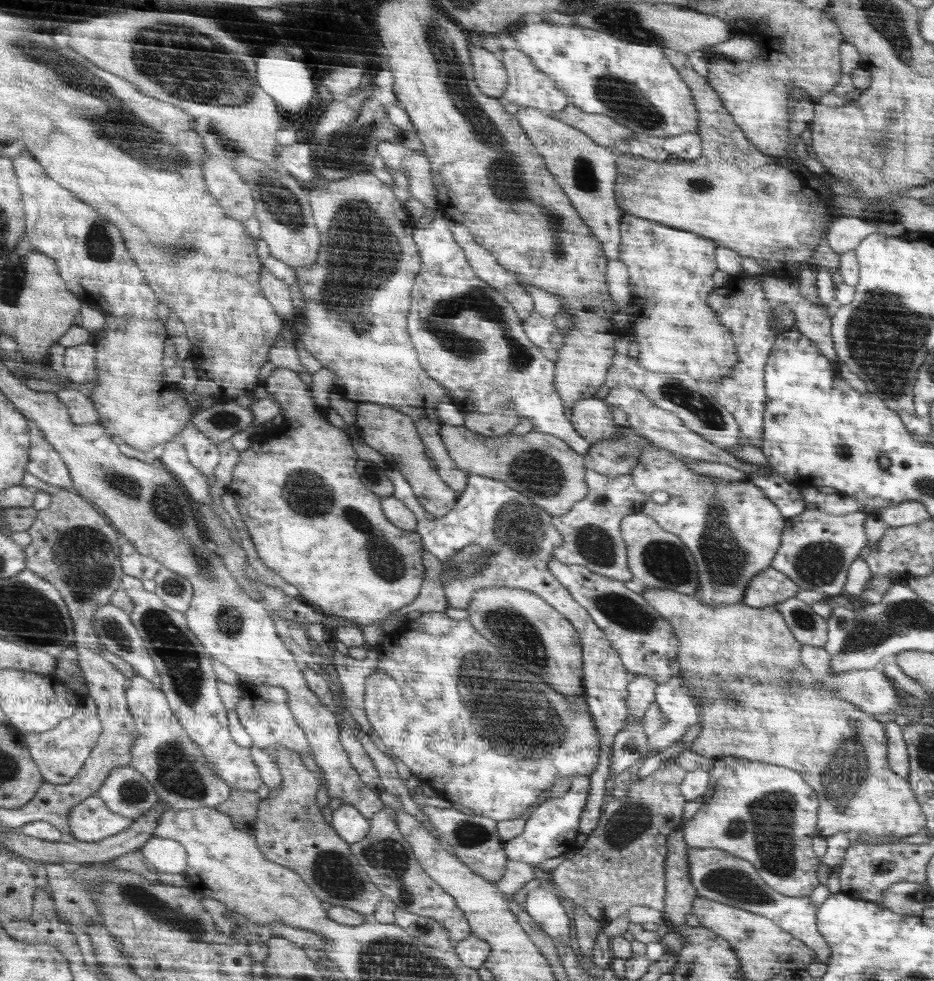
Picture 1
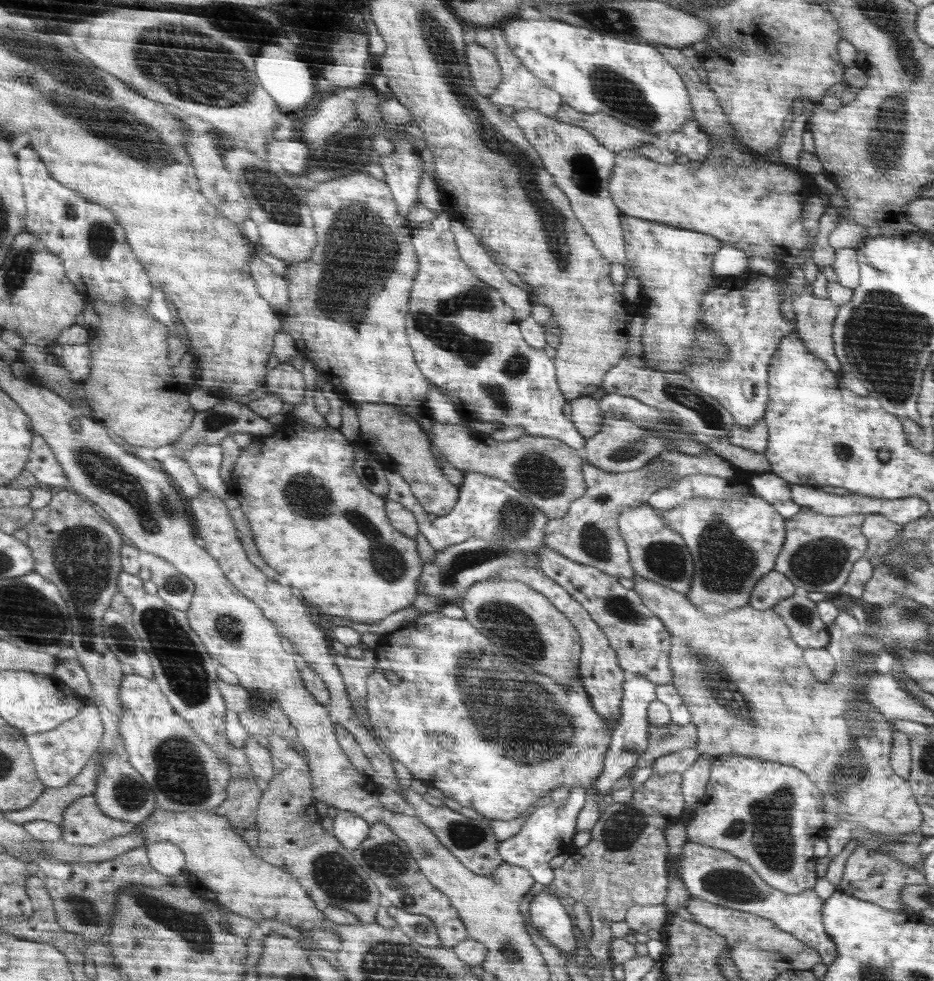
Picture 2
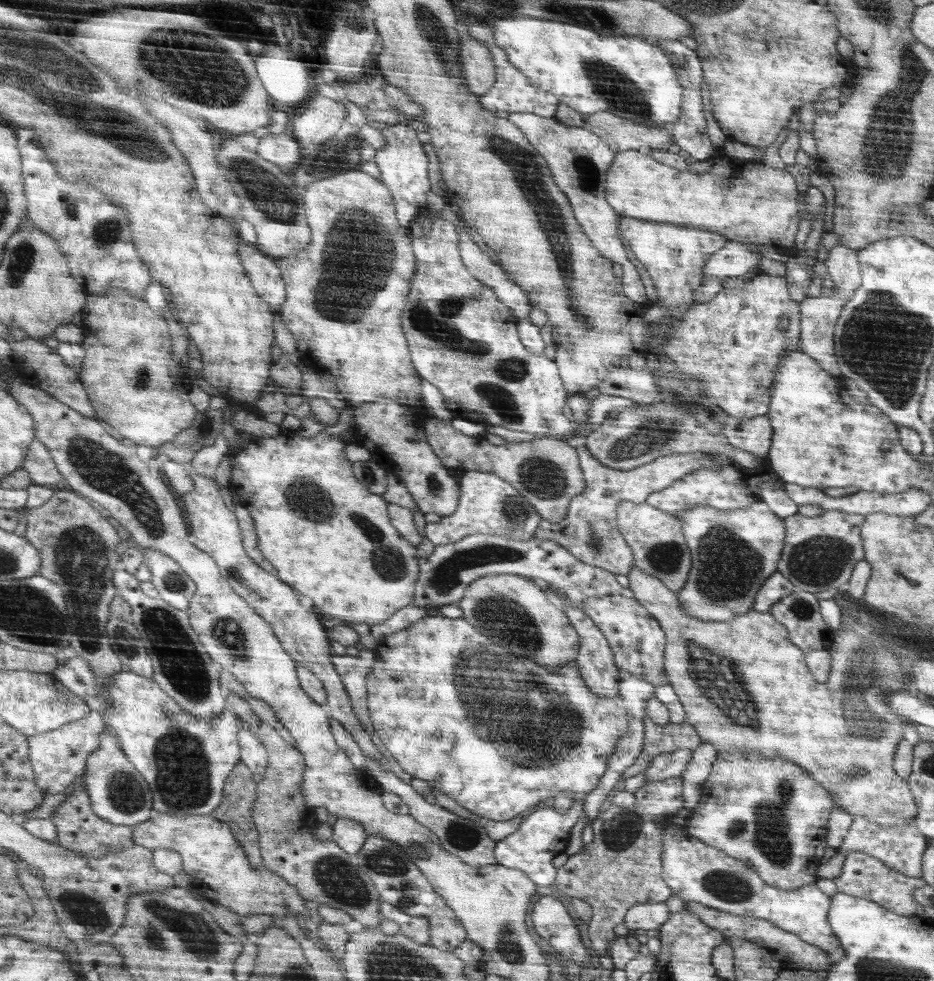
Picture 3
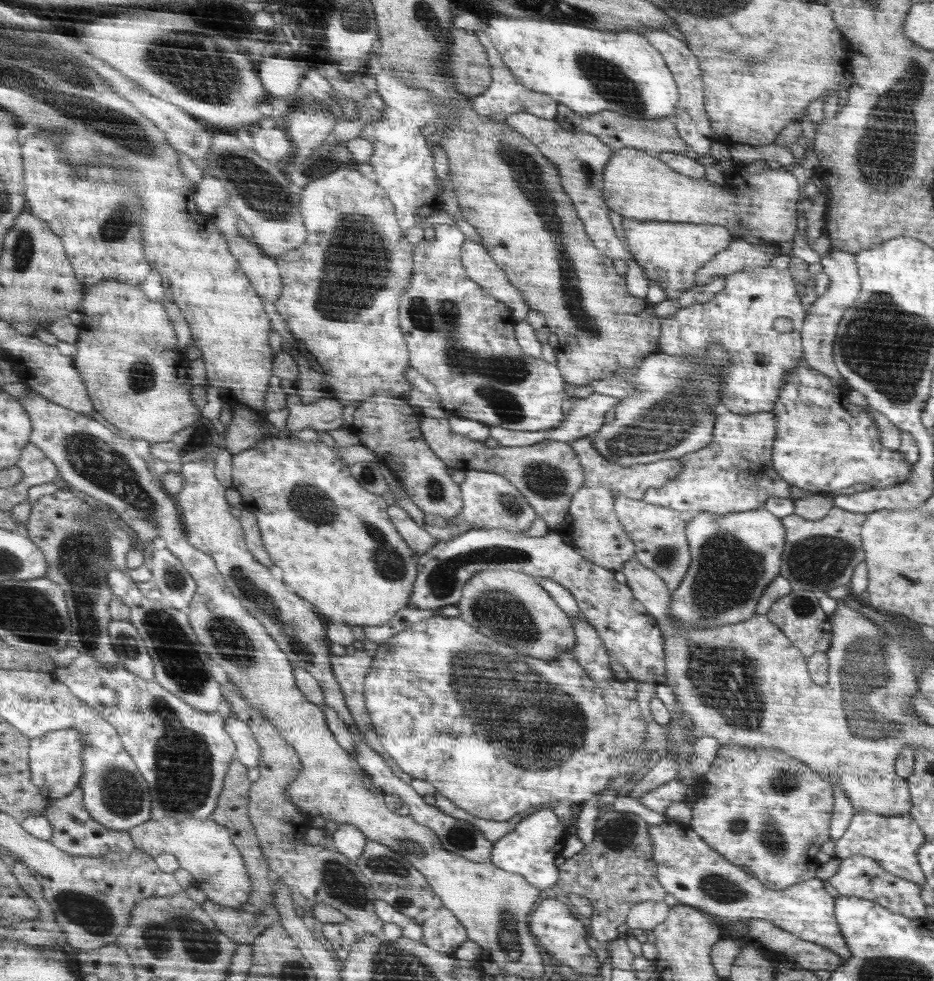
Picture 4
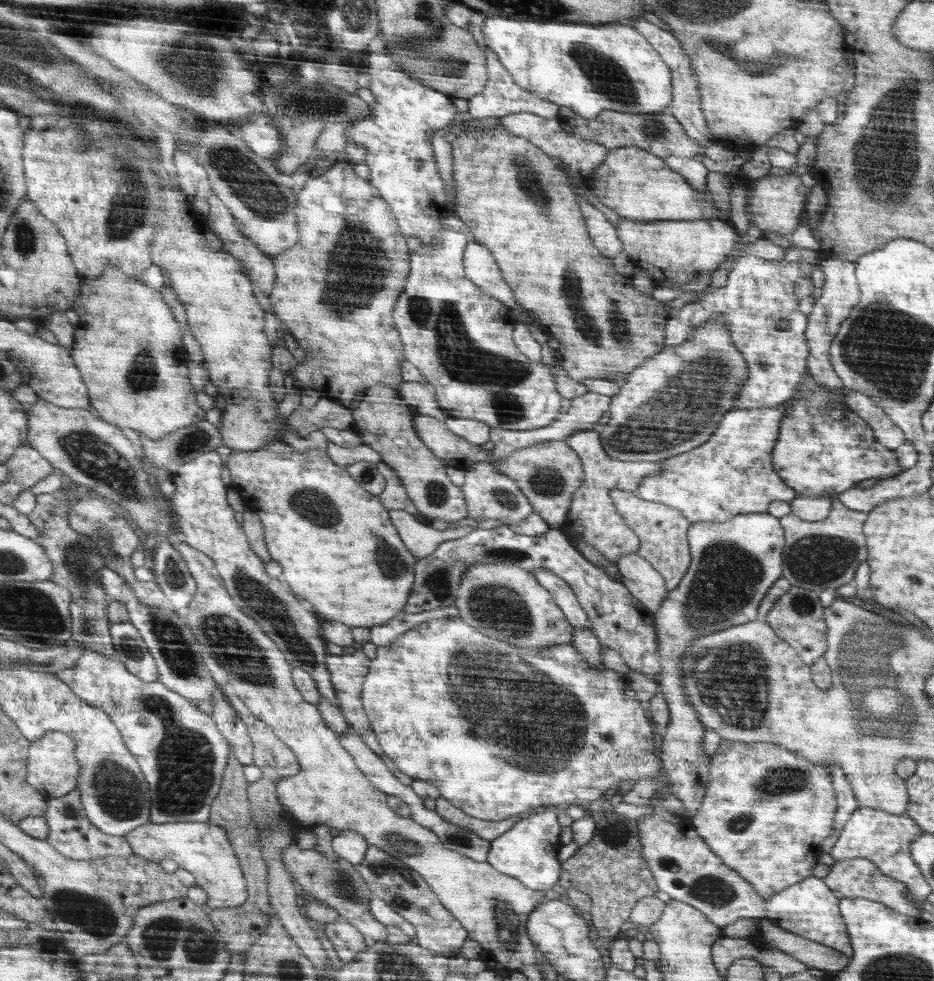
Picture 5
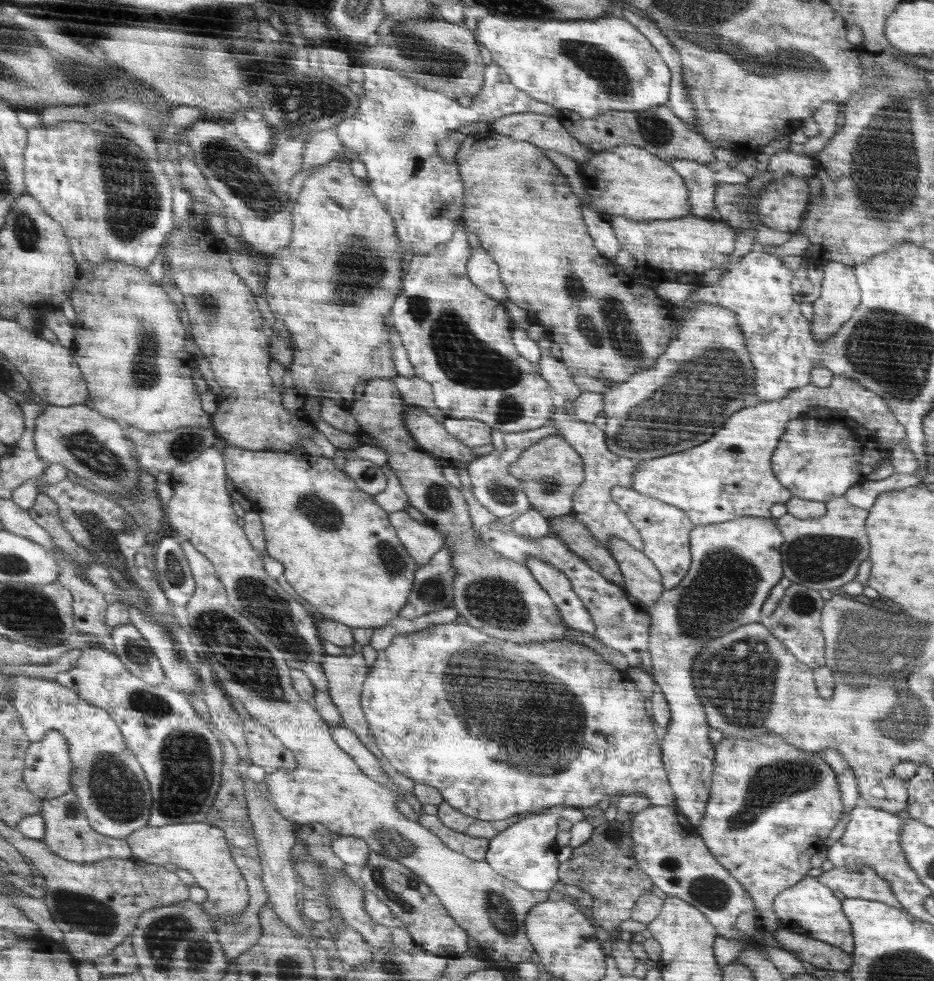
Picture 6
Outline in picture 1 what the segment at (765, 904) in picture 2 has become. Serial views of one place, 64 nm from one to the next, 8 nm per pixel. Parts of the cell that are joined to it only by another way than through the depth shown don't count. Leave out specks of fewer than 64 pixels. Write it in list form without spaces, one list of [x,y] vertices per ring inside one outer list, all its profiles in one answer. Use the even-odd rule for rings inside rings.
[[[689,848],[690,881],[694,884],[697,896],[714,902],[726,903],[772,919],[782,930],[789,931],[794,938],[801,939],[810,950],[817,954],[818,963],[828,963],[830,947],[819,931],[817,922],[818,908],[814,906],[810,895],[791,897],[772,890],[762,880],[753,863],[737,858],[728,852],[710,848]]]

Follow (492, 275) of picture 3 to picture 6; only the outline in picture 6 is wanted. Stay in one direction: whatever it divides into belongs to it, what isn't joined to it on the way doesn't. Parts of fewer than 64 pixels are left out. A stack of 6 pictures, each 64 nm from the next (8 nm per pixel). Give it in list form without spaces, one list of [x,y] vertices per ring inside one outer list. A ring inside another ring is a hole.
[[[482,247],[473,248],[473,254],[467,262],[469,278],[477,284],[487,295],[499,301],[508,301],[508,290],[505,283],[498,278],[498,263],[490,258]]]

